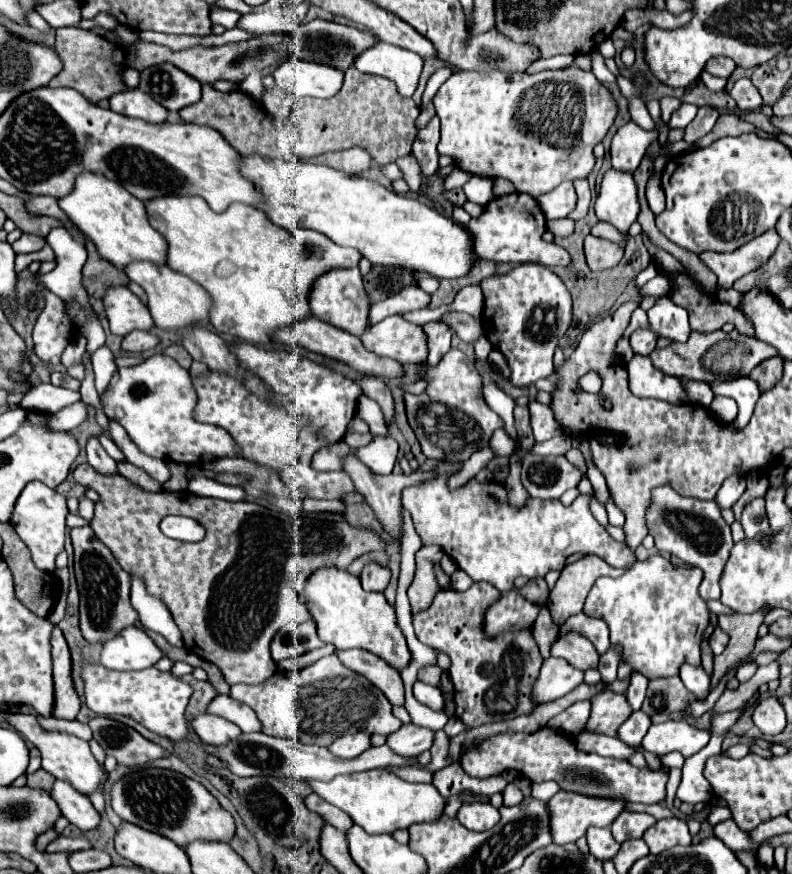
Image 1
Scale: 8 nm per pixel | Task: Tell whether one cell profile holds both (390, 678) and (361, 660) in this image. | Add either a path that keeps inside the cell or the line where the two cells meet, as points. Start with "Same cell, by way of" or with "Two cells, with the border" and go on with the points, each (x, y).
Same cell, by way of (372, 668)

